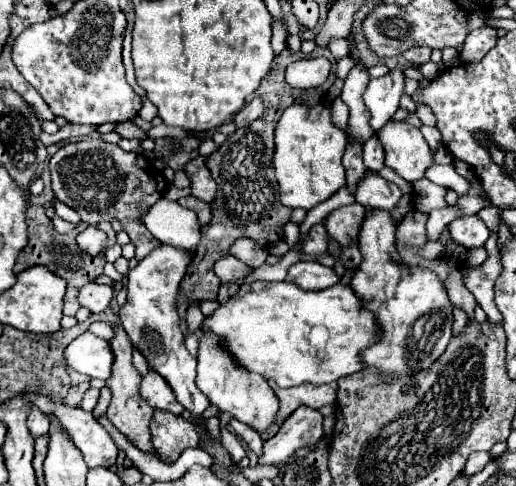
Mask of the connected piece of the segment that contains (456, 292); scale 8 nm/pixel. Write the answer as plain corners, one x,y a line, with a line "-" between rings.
452,271
452,275
448,275
448,279
444,281
446,289
448,289
448,295
450,295
450,301
454,307
462,307
468,315
468,319
474,319
474,305
476,305
476,299
474,295
466,289
464,281
462,281
462,275
460,271

